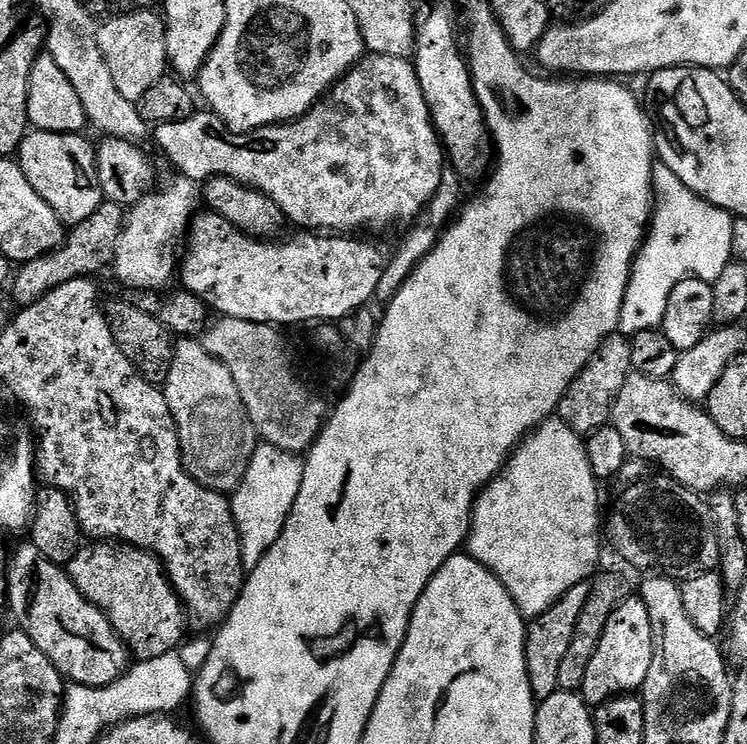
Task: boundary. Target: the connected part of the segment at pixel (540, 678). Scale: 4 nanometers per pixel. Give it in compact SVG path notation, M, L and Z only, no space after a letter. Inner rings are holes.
M585 582L566 590L550 610L541 616L531 617L524 634L526 650L526 674L530 678L530 690L537 701L550 698L560 688L558 670L562 666L562 654L570 650L570 641L574 638L574 626L578 626L578 614L582 614L582 606L586 606L586 598L590 598L591 583Z

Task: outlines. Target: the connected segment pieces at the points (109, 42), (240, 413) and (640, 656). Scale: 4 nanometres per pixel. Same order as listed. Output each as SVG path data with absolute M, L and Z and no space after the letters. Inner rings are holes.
M152 10L138 11L138 18L144 20L146 26L140 28L144 30L144 34L140 36L134 34L138 30L134 28L134 24L138 22L128 22L130 18L134 18L134 11L119 13L108 19L101 19L97 23L102 54L106 58L106 66L110 66L110 74L114 74L114 86L118 86L118 94L122 94L122 98L133 102L139 102L142 94L146 94L146 90L150 90L154 82L165 79L170 68L164 21L154 13L156 12ZM142 42L146 42L146 48L138 48L138 44L142 46Z
M196 338L175 341L169 377L162 385L176 423L184 468L212 492L231 494L242 482L258 443L239 388L227 366L206 351Z
M639 598L623 600L614 610L610 622L606 622L606 634L602 634L602 642L598 642L598 650L594 658L590 658L590 666L586 666L586 678L582 695L585 704L599 706L625 694L636 694L643 689L646 682L646 674L650 674L650 662L652 661L652 623L646 606Z

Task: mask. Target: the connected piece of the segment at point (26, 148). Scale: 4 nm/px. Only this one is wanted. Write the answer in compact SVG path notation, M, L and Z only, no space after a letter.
M29 131L20 143L18 163L26 181L53 208L65 225L81 224L100 204L105 203L104 192L98 182L96 149L93 141L83 140L80 134Z

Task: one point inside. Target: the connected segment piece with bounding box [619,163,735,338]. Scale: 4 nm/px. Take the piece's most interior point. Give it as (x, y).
(687, 236)

